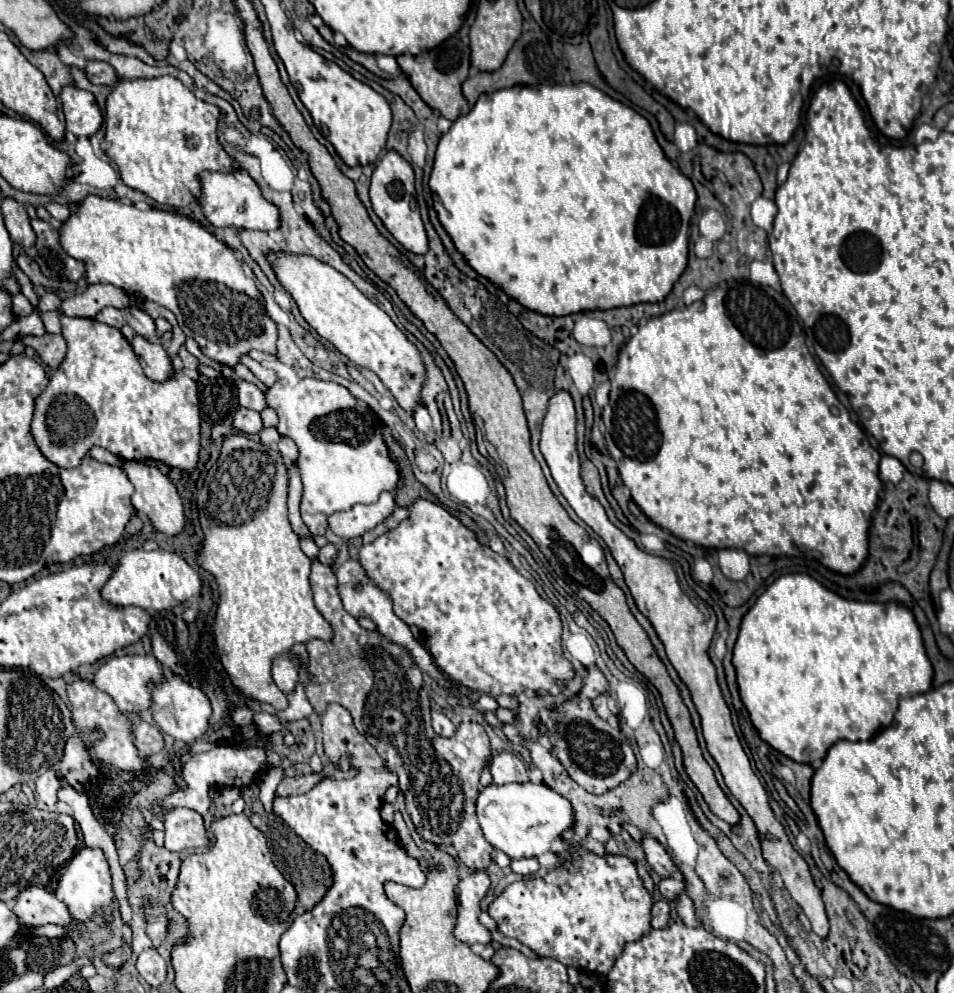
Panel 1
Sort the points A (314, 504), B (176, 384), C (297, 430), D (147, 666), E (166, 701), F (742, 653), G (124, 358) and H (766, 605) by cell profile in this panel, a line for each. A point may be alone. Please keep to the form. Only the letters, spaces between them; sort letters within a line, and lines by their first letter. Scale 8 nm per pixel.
A C
B G
D
E
F H

